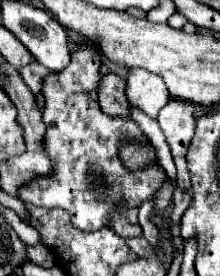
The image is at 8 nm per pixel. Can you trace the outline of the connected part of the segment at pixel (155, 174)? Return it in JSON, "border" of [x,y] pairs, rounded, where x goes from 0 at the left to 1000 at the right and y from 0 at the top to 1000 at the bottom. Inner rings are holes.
{"border":[[[377,141],[377,163],[323,192],[323,228],[277,264],[223,264],[195,301],[214,453],[205,540],[241,583],[241,634],[168,641],[86,685],[86,721],[186,750],[277,750],[314,764],[323,808],[377,837],[432,837],[495,808],[495,772],[532,750],[595,757],[695,714],[732,678],[750,627],[714,605],[659,620],[577,620],[541,583],[550,496],[659,496],[577,424],[505,424],[441,373],[459,207],[450,178]]]}

